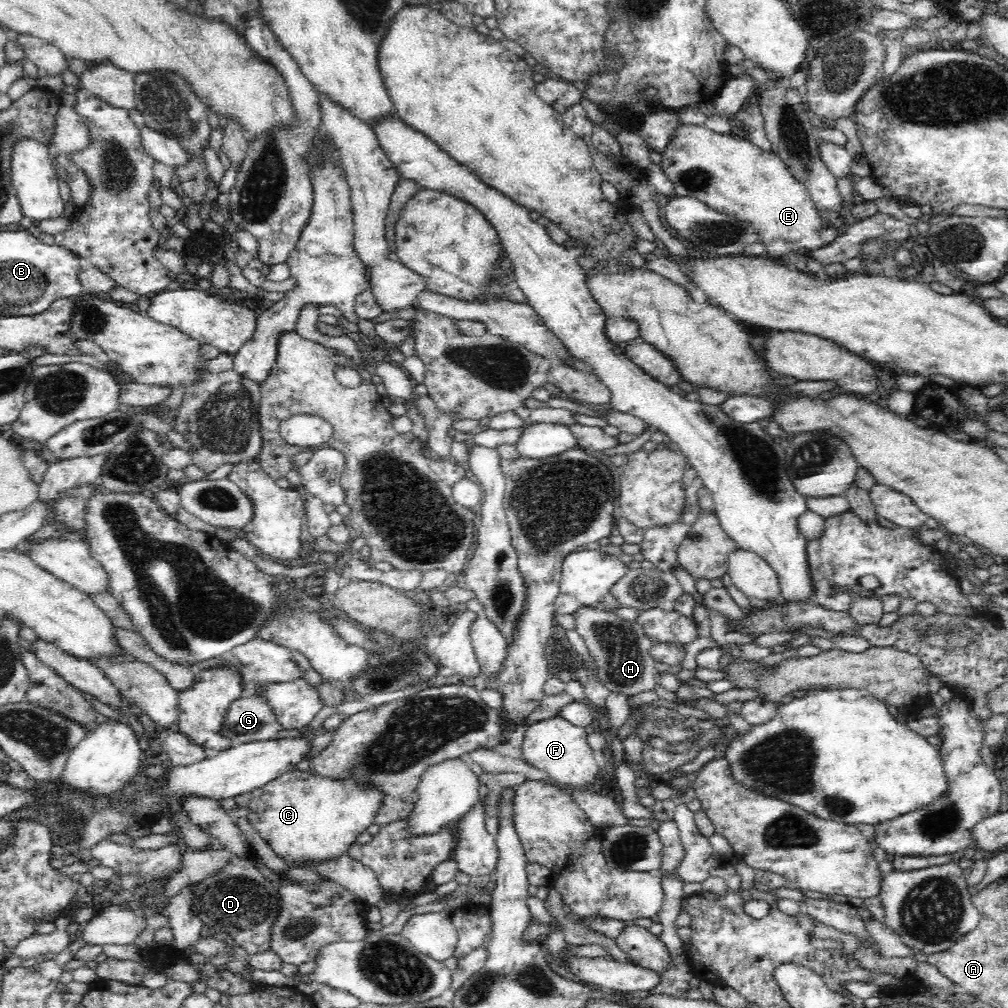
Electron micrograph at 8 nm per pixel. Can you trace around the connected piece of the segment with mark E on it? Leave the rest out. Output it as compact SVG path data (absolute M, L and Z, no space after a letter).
M681 123L678 132L674 134L674 138L662 154L661 165L664 173L674 183L675 196L689 195L724 216L750 225L754 229L755 240L763 246L765 258L786 258L790 254L804 255L816 252L820 248L830 246L842 232L840 228L830 224L826 213L811 199L810 191L804 182L794 176L779 156L772 150L760 150L742 135L736 136L733 133L720 136L706 130L702 125Z

